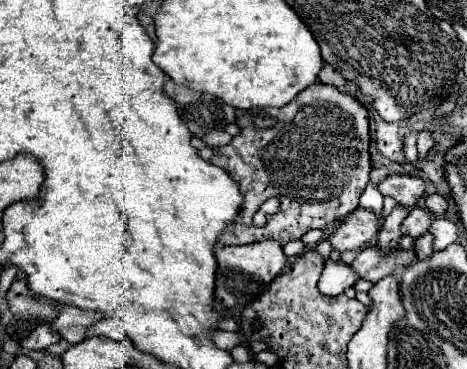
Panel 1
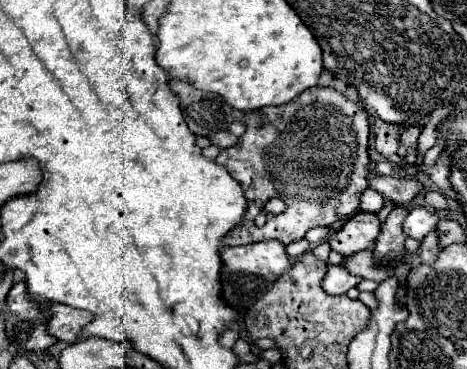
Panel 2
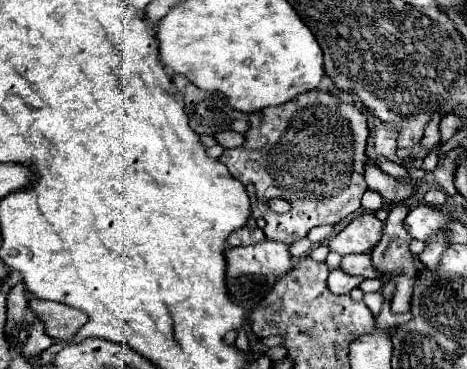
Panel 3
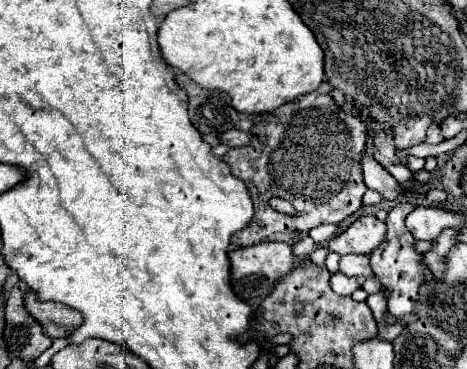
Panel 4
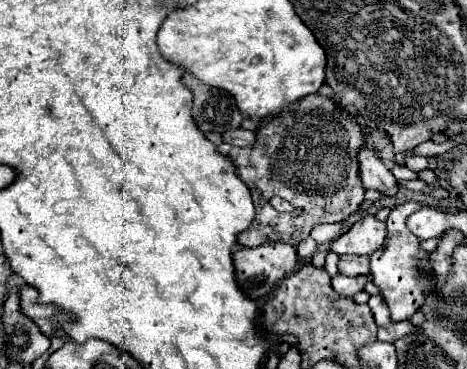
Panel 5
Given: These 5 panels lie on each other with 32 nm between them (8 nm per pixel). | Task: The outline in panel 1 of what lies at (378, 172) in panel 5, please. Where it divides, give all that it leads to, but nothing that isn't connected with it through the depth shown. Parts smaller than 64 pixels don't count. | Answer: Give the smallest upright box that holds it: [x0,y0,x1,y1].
[378,174,426,206]

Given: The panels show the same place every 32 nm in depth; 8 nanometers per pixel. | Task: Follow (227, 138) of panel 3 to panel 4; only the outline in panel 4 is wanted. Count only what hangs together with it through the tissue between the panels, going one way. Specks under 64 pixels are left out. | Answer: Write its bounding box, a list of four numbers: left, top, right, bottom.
[218,130,250,148]

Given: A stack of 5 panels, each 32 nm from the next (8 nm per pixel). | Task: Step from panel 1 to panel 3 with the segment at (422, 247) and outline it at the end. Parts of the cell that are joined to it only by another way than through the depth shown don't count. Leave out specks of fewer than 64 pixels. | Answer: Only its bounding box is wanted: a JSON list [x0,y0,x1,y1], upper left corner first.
[418,232,446,268]

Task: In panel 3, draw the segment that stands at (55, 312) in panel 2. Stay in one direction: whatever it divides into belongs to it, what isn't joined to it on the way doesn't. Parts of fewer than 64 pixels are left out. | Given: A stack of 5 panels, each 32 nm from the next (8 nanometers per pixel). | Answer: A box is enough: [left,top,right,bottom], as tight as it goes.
[30,298,88,340]

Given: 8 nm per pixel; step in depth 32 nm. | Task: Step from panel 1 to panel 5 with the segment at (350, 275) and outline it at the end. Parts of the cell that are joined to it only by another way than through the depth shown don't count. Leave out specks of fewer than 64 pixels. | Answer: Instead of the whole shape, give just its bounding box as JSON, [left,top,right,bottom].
[332,274,366,296]

